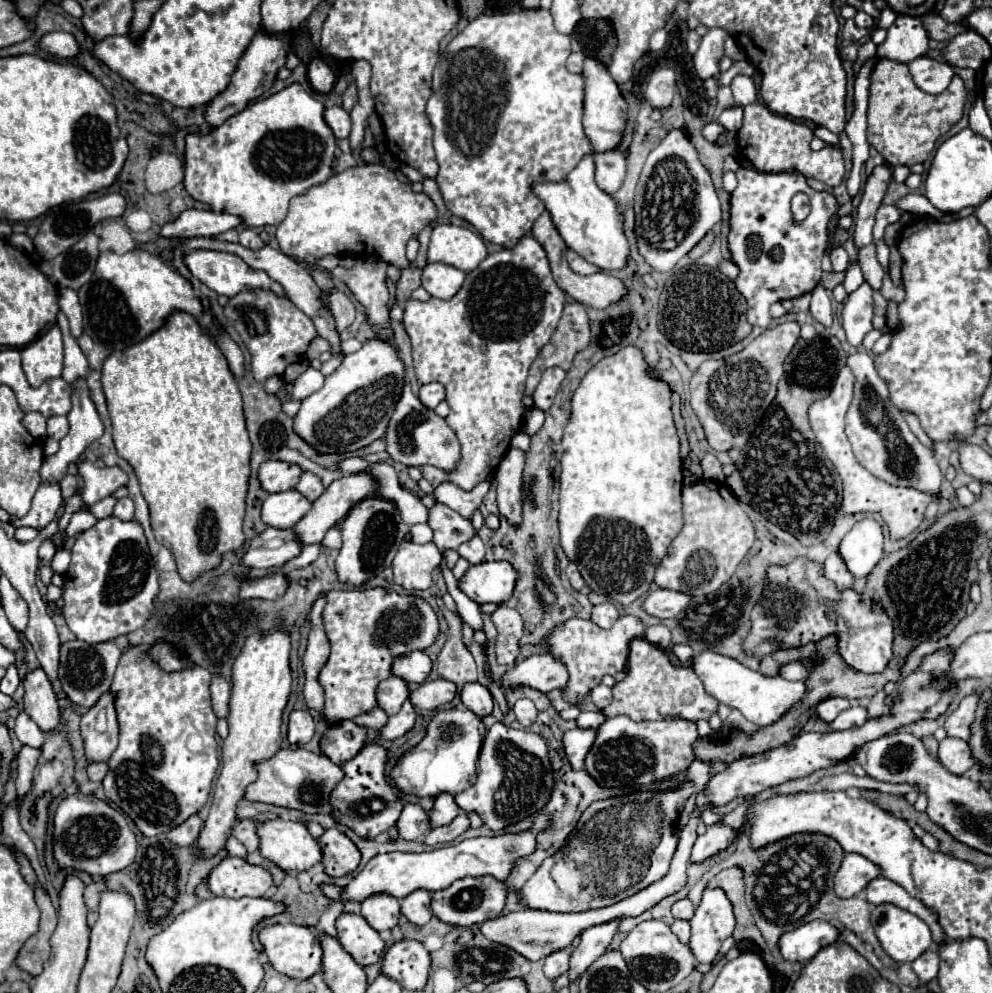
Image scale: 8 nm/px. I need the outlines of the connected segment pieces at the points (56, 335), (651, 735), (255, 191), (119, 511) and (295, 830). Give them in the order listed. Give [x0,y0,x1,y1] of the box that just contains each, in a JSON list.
[[22,326,62,388],[584,716,698,790],[184,84,336,228],[114,498,134,520],[256,820,322,872]]

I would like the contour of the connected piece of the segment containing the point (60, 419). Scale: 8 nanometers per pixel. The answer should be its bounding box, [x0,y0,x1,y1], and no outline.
[48,416,68,440]

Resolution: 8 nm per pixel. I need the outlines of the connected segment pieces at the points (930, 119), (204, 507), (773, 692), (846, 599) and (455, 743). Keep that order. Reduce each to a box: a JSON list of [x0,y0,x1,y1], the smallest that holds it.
[[868,58,966,168],[102,310,250,582],[692,652,806,726],[742,558,894,674],[394,708,486,796]]

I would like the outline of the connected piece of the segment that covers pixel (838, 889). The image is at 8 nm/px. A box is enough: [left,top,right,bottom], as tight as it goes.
[834,854,880,898]

